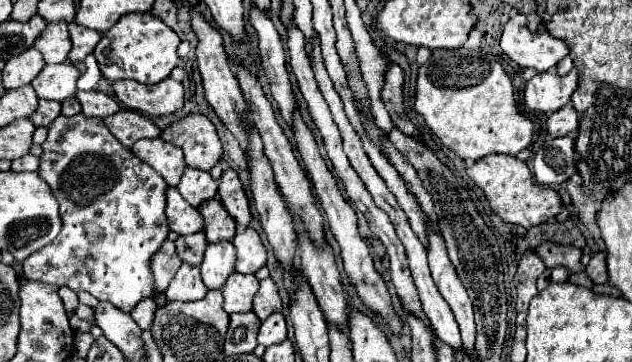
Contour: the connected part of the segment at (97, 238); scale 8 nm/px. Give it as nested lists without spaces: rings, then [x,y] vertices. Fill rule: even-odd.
[[[75,114],[75,116],[57,116],[51,124],[49,124],[49,136],[47,140],[41,144],[43,154],[39,156],[39,170],[37,174],[49,184],[51,192],[55,194],[57,202],[59,202],[59,212],[61,212],[61,220],[63,220],[63,228],[59,232],[59,236],[47,244],[47,248],[41,248],[39,252],[33,252],[25,262],[23,262],[23,274],[31,280],[41,280],[47,284],[55,284],[55,286],[69,286],[75,292],[91,292],[97,300],[107,300],[113,306],[117,306],[123,312],[131,312],[131,308],[145,296],[153,296],[153,276],[149,270],[149,260],[151,256],[161,248],[163,240],[169,234],[167,228],[167,218],[165,218],[165,190],[167,184],[163,180],[163,176],[159,176],[159,172],[155,172],[151,166],[147,166],[143,160],[135,158],[131,150],[123,148],[123,144],[119,144],[119,140],[115,140],[115,136],[111,136],[109,128],[97,120],[97,118],[87,118],[83,114]]]

